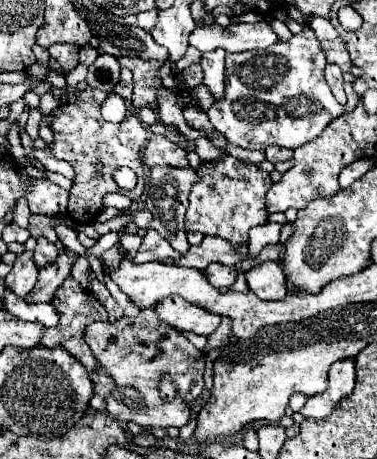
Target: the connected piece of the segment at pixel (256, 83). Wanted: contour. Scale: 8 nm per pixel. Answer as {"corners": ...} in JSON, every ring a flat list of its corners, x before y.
{"corners":[[305,25,299,35,293,35,289,41,279,41,271,45,271,49,259,51,243,51,229,53,225,61,225,97,211,105,207,111,211,125,233,145,243,149,267,149,269,145,281,145,289,149,297,149,313,141,333,119,345,113,351,113,356,107,359,96,348,83,348,103,343,107,335,101,325,77,323,69,327,65,321,43,315,37,315,31]]}

